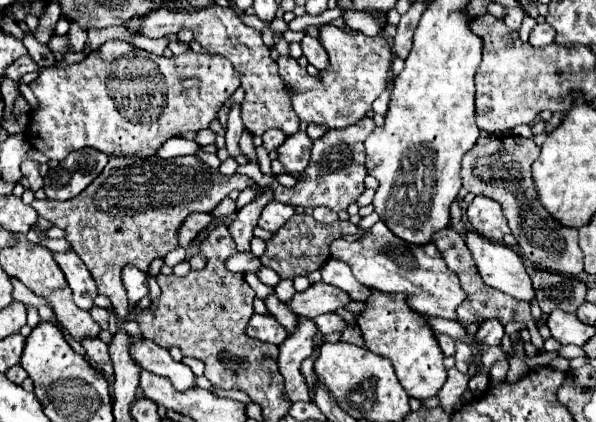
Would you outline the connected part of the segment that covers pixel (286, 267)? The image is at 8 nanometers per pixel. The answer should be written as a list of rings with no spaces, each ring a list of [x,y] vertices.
[[[294,214],[292,220],[288,220],[268,242],[268,248],[264,256],[260,256],[262,264],[266,268],[272,268],[280,278],[296,278],[296,276],[308,276],[310,272],[322,268],[322,264],[328,260],[328,248],[334,238],[342,238],[348,234],[356,234],[356,226],[352,222],[338,220],[336,224],[320,224],[310,214]]]

